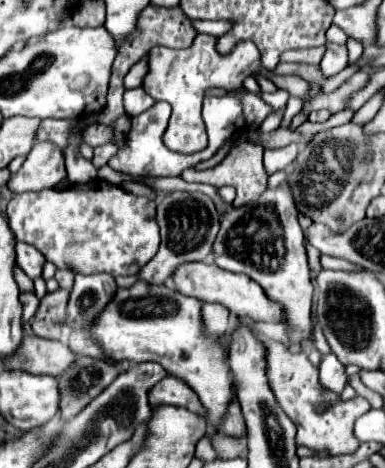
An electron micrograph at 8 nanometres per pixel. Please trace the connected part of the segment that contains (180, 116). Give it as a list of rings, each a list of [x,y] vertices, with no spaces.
[[[197,34],[197,38],[187,50],[155,46],[149,52],[149,72],[143,80],[143,88],[151,98],[165,100],[171,104],[172,112],[163,136],[165,146],[181,154],[193,154],[203,150],[207,146],[207,134],[201,120],[201,104],[205,92],[211,88],[223,88],[227,92],[237,90],[241,88],[243,78],[255,72],[267,74],[267,78],[271,78],[275,86],[285,88],[291,96],[297,96],[301,100],[311,94],[311,82],[303,80],[301,76],[273,76],[269,70],[263,70],[263,66],[259,66],[259,52],[255,50],[253,42],[241,42],[231,54],[219,54],[215,50],[215,36],[209,34]]]

